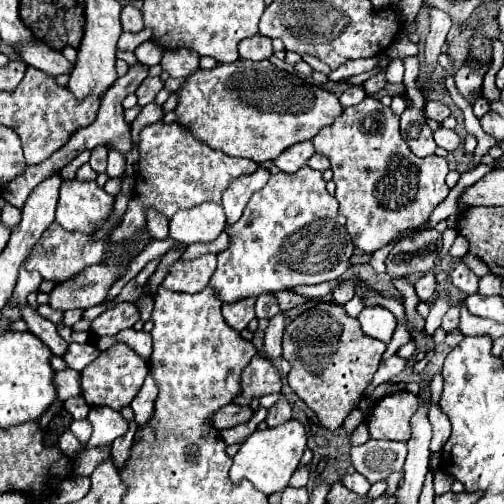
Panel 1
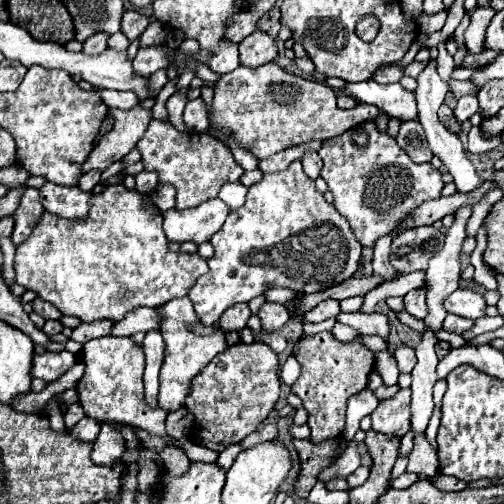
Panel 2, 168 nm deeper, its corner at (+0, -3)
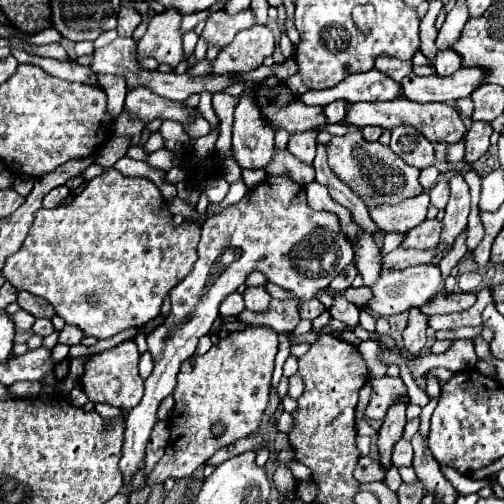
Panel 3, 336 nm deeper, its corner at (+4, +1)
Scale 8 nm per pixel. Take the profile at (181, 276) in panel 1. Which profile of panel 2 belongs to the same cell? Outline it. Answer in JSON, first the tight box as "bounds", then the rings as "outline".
{"bounds":[14,184,208,322],"outline":[[[112,184],[100,194],[94,194],[86,220],[66,220],[52,212],[44,212],[28,240],[16,248],[14,270],[20,286],[36,292],[38,298],[54,304],[66,316],[76,316],[82,322],[120,322],[126,312],[134,312],[138,306],[158,308],[172,298],[186,296],[188,288],[196,282],[196,276],[208,272],[208,264],[198,252],[172,252],[162,230],[160,210],[154,204],[146,206],[144,194],[138,190],[128,190],[124,184]]]}

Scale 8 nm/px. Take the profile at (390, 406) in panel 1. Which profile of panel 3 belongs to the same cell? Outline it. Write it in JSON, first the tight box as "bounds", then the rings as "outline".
{"bounds":[366,378,408,420],"outline":[[[372,378],[372,398],[370,404],[366,408],[366,418],[374,418],[374,420],[384,420],[388,408],[402,396],[408,394],[404,382],[400,378]]]}

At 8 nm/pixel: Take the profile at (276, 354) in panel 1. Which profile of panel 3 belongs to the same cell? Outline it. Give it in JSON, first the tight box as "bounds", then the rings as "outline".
{"bounds":[244,288,270,312],"outline":[[[246,288],[244,302],[246,308],[252,312],[266,312],[270,308],[270,294],[264,288]]]}

